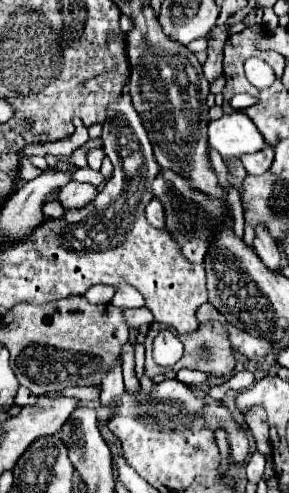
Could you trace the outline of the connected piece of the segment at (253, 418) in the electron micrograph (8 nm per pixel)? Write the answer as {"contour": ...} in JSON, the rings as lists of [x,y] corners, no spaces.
{"contour":[[[256,406],[256,408],[252,408],[244,418],[246,418],[248,430],[250,430],[250,432],[252,432],[252,436],[254,436],[256,450],[258,450],[262,456],[270,458],[270,456],[272,456],[272,446],[270,446],[270,442],[268,442],[266,412],[264,412],[260,406]]]}

